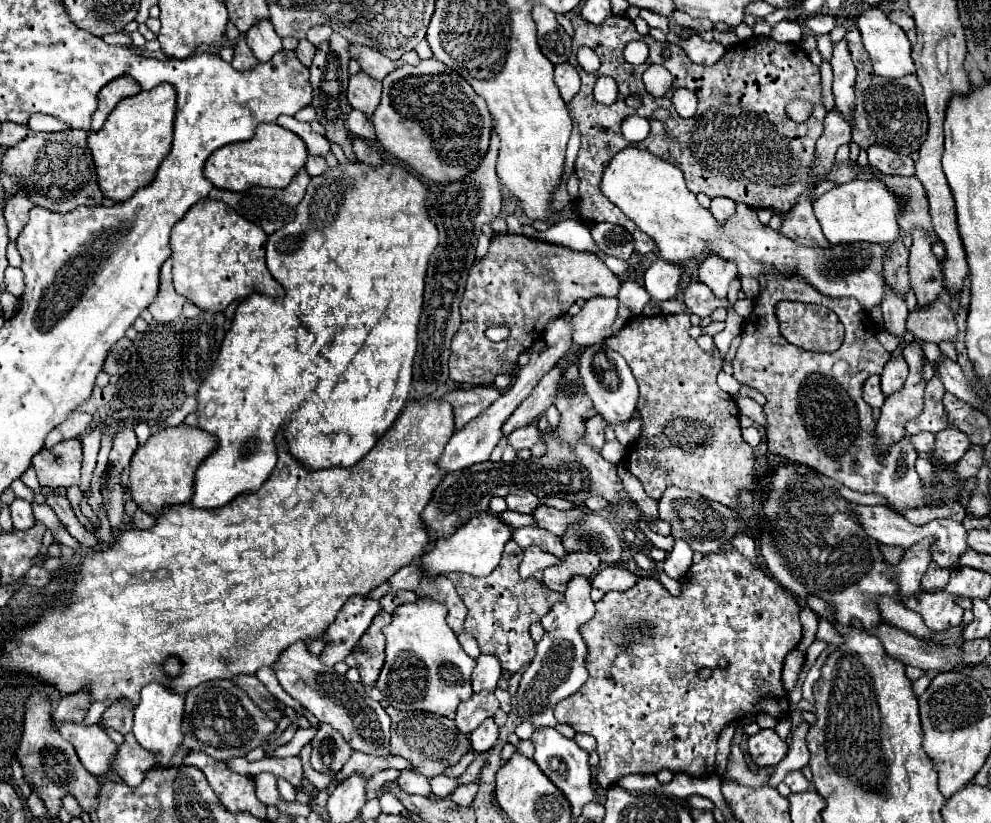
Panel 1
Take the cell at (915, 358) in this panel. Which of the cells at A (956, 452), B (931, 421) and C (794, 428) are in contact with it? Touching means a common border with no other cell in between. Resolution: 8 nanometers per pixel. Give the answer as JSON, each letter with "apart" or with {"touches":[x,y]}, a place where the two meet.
{"A":"apart","B":{"touches":[920,411]},"C":{"touches":[877,440]}}

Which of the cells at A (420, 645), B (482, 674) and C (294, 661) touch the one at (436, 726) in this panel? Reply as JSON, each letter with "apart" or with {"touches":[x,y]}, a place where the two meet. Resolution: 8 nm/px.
{"A":{"touches":[418,710]},"B":"apart","C":{"touches":[390,731]}}

